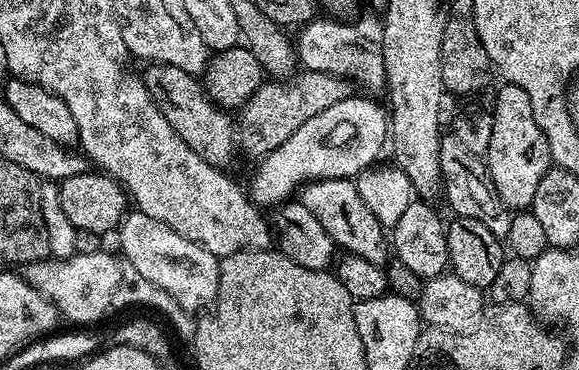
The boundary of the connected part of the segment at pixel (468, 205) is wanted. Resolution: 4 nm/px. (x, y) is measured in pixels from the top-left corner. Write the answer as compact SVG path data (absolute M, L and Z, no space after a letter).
M451 131L445 132L440 139L440 180L443 200L448 200L455 216L478 219L482 227L489 229L490 235L501 239L508 238L513 210L502 203L494 187L494 179L490 179L487 160L481 154L463 146Z

